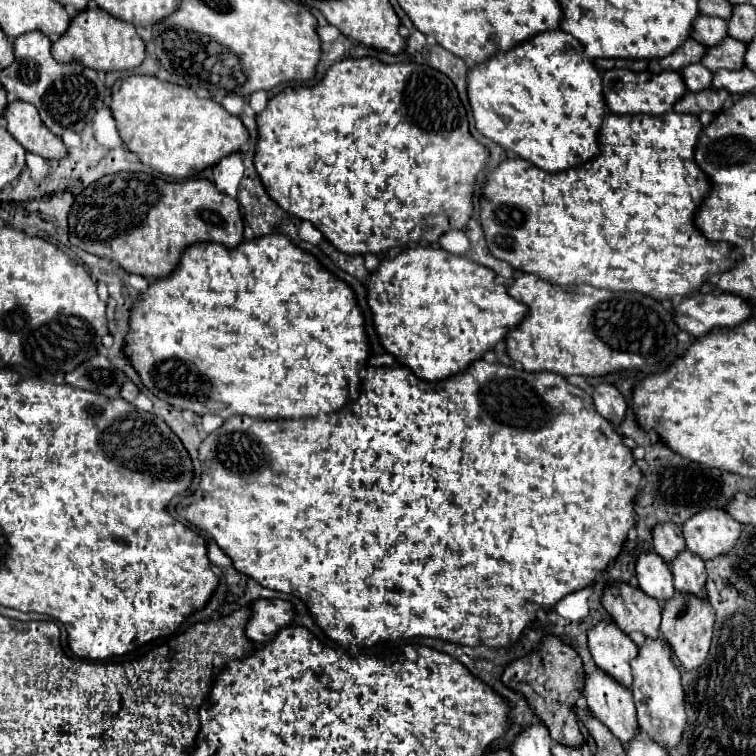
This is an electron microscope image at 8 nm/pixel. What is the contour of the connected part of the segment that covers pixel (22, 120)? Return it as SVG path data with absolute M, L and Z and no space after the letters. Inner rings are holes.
M14 100L6 104L4 120L8 122L6 130L28 150L40 154L46 160L60 160L66 156L66 146L58 136L44 128L36 108L32 104Z

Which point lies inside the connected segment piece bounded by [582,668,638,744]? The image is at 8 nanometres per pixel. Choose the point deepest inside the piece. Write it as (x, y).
(610, 702)

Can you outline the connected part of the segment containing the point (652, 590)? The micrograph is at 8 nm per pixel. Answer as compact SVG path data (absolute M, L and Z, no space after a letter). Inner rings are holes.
M642 552L636 558L636 578L638 586L658 602L664 602L674 594L672 572L668 564L656 552Z

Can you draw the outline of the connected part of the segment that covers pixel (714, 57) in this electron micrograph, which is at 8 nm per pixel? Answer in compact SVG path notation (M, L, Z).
M724 38L720 44L706 48L704 60L700 60L702 66L706 66L710 72L716 70L740 70L744 68L744 42Z

